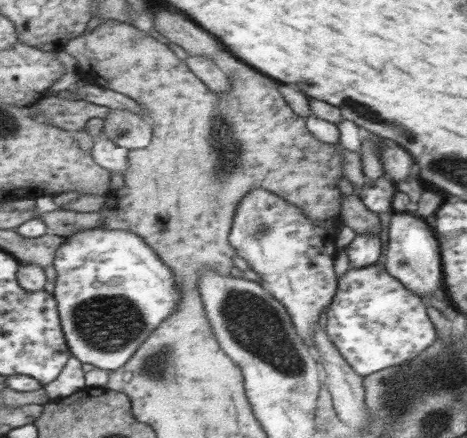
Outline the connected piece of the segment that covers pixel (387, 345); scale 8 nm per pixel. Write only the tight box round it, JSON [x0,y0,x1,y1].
[325,264,436,378]

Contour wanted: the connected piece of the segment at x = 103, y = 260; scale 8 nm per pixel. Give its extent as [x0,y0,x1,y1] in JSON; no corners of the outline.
[52,228,179,371]

